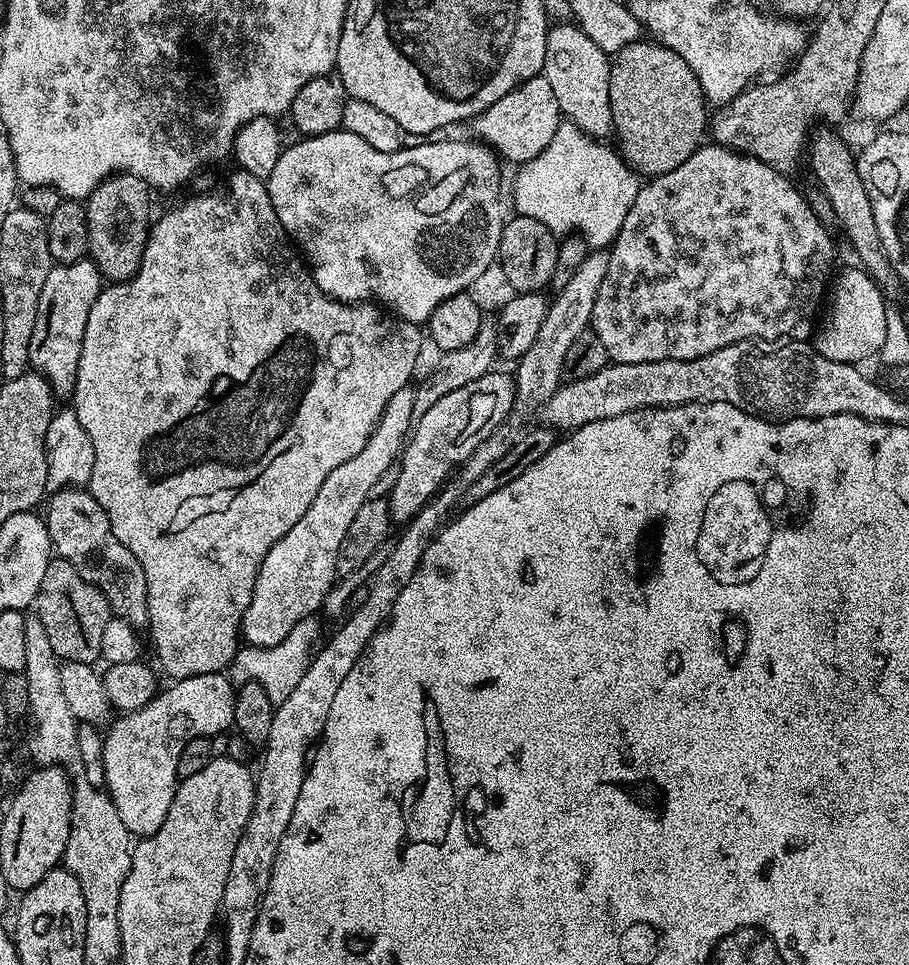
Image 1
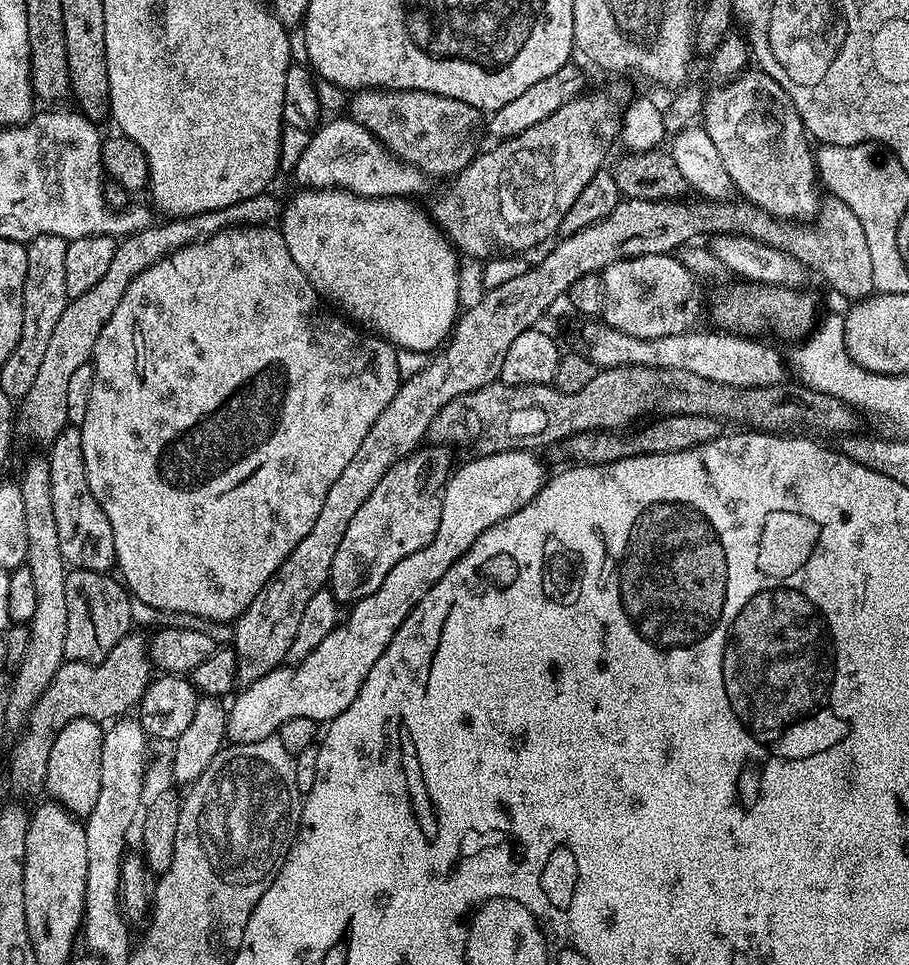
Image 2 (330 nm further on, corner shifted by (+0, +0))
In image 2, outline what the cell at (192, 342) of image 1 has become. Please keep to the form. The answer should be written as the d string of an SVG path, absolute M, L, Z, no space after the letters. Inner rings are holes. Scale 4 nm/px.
M237 226L227 228L225 232L214 234L208 240L199 240L196 244L186 246L177 252L171 252L166 258L154 262L130 286L126 286L126 294L122 294L122 302L118 302L118 310L110 314L110 322L102 326L102 334L98 334L98 342L92 351L91 366L94 370L92 379L92 389L88 392L88 405L86 406L86 418L79 424L82 434L82 458L86 462L86 478L90 482L90 490L94 498L98 498L98 506L110 518L110 530L114 530L114 550L116 551L116 568L122 577L122 583L129 593L137 601L140 600L148 608L157 608L160 612L181 612L184 616L197 616L200 620L213 620L216 624L234 622L258 598L258 594L272 581L273 574L290 558L294 546L310 534L310 529L314 526L314 521L318 518L318 513L322 511L322 502L326 502L326 494L330 494L330 486L342 475L342 470L346 470L350 458L358 451L358 446L362 446L362 438L370 434L370 426L378 422L378 414L390 406L394 394L399 390L402 377L399 372L397 349L389 344L387 340L367 331L361 330L355 323L341 318L335 311L326 307L325 301L314 290L314 286L298 270L294 258L290 258L290 250L286 250L286 242L282 238L279 227L276 226Z

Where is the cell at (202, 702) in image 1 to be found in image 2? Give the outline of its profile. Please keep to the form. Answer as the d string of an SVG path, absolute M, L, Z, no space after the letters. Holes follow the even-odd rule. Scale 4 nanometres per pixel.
M521 450L465 459L463 461L465 464L461 468L459 465L449 475L448 482L444 486L442 514L434 538L430 538L430 542L422 550L414 550L414 554L398 562L386 574L378 590L352 604L343 619L337 623L336 628L330 630L330 634L326 634L326 638L322 638L318 646L314 646L314 650L301 664L275 668L273 672L266 674L266 678L258 678L258 682L237 691L236 701L228 708L227 739L234 744L262 742L266 738L276 736L280 727L290 722L290 718L310 718L317 722L327 722L342 714L342 710L346 710L346 706L350 706L350 702L358 698L358 690L362 690L362 682L366 682L366 674L374 670L374 662L382 658L398 626L406 622L414 606L418 606L418 602L426 598L426 594L440 581L442 574L446 574L446 570L450 570L454 562L461 560L470 550L470 546L474 546L479 536L490 530L490 526L510 518L510 514L522 510L522 506L531 504L532 499L539 494L546 483L546 475L544 476L544 468L536 456L539 455Z

